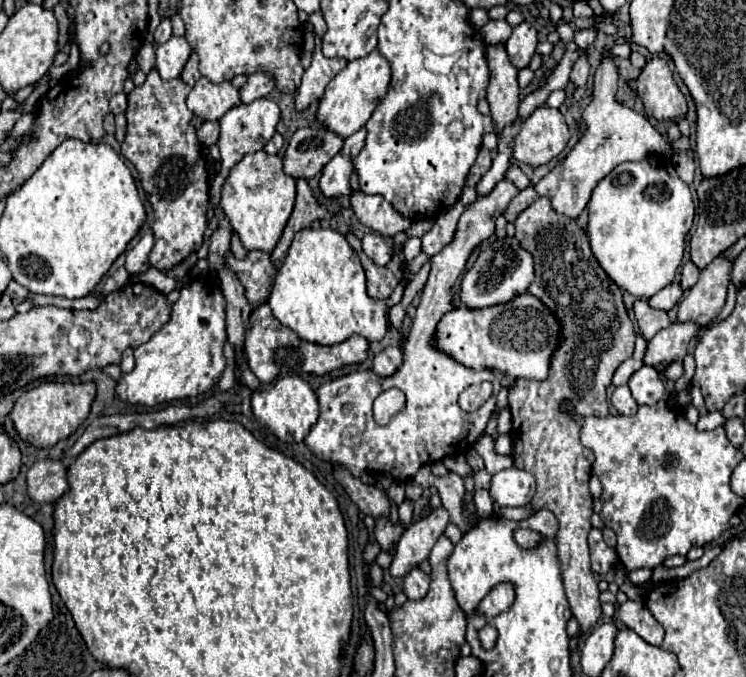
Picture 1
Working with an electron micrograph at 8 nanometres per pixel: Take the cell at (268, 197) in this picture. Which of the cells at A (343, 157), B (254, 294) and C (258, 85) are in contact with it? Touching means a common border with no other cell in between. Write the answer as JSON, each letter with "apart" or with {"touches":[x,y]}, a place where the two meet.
{"A":"apart","B":{"touches":[260,250]},"C":"apart"}

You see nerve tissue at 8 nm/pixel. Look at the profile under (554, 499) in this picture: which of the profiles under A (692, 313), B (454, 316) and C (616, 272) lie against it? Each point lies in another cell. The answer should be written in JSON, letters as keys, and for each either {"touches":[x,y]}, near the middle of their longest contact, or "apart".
{"A":"apart","B":{"touches":[557,347]},"C":{"touches":[599,263]}}

